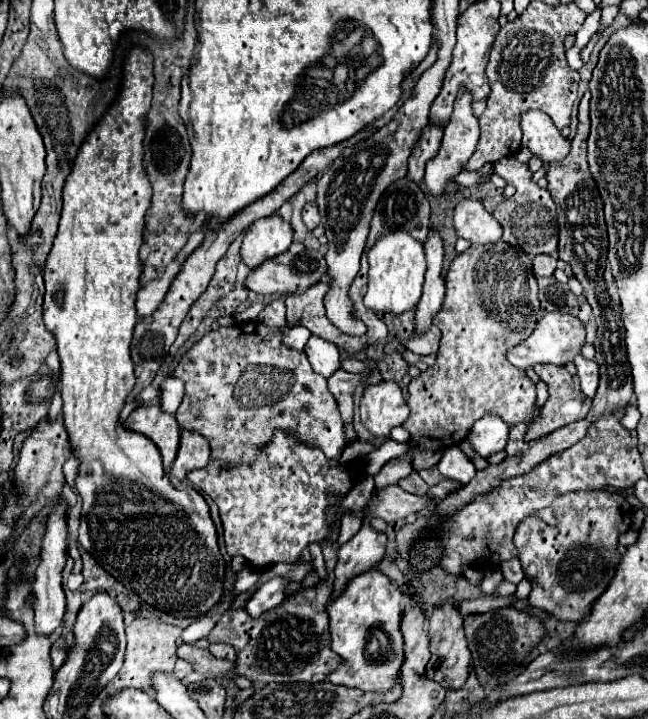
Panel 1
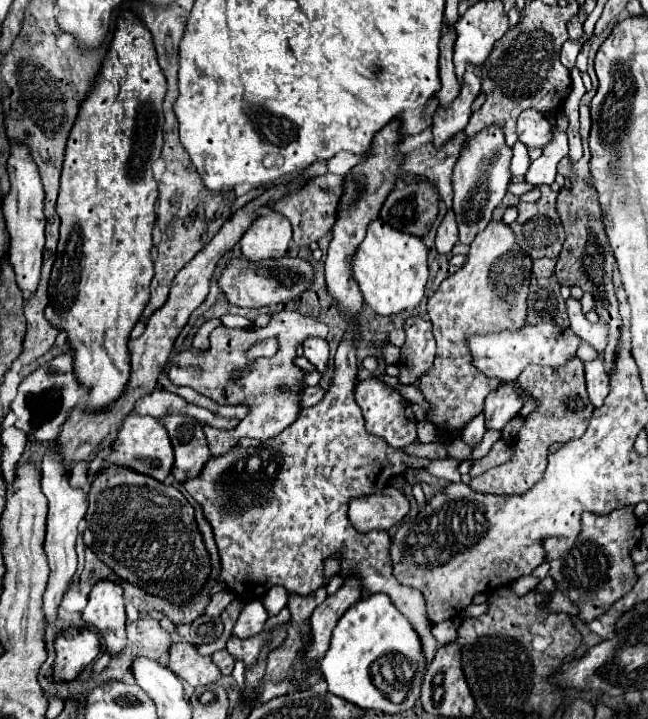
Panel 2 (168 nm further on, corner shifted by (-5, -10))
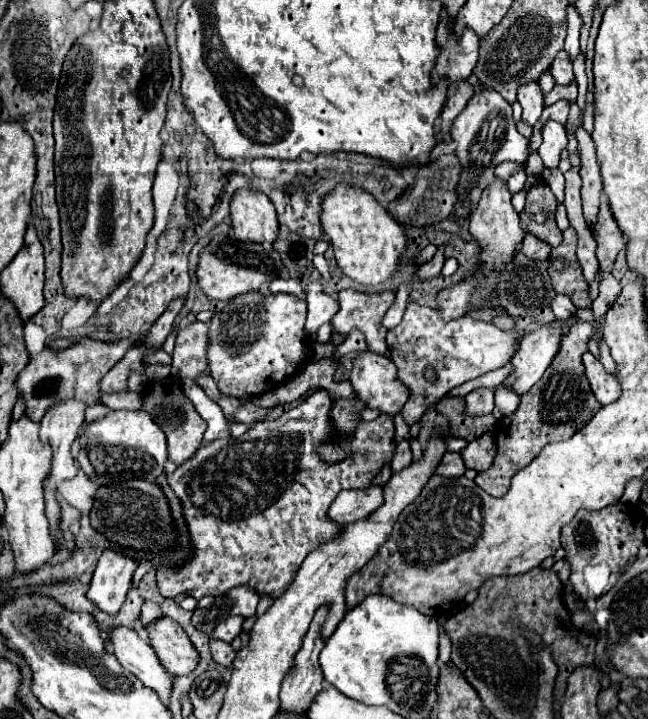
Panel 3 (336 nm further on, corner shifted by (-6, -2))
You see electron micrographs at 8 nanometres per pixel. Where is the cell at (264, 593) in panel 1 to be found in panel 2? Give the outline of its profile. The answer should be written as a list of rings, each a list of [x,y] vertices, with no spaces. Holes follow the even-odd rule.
[[[260,601],[246,603],[236,625],[234,625],[234,629],[232,629],[232,635],[238,639],[248,639],[252,635],[258,635],[264,627],[266,619],[268,619],[268,613]]]

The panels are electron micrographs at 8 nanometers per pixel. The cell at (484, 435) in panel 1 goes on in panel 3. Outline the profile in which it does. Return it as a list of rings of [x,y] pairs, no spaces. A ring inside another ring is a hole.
[[[553,321],[533,333],[527,333],[511,359],[513,371],[501,385],[515,391],[519,397],[527,393],[541,379],[543,371],[559,351],[559,341],[567,327],[569,325],[565,321]]]

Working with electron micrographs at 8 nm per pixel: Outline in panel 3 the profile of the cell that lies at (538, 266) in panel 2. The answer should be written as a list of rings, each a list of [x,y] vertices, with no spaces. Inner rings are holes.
[[[531,233],[525,235],[523,239],[523,249],[521,249],[529,259],[541,259],[541,261],[547,261],[549,259],[549,253],[551,253],[551,247],[543,241],[539,241],[537,237],[533,237]]]

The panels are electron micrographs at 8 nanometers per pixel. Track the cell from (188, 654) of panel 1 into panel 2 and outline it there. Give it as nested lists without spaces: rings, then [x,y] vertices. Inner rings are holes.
[[[184,639],[174,641],[170,645],[170,661],[168,669],[174,671],[180,679],[188,681],[192,687],[208,685],[220,679],[218,667],[214,667],[212,657],[204,657],[196,651],[196,647]]]

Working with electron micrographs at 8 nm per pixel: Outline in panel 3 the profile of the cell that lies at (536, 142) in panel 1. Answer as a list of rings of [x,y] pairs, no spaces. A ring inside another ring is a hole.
[[[525,83],[519,87],[517,91],[517,101],[523,107],[523,121],[531,127],[535,127],[535,123],[539,121],[541,113],[543,113],[543,93],[539,89],[537,83]]]

